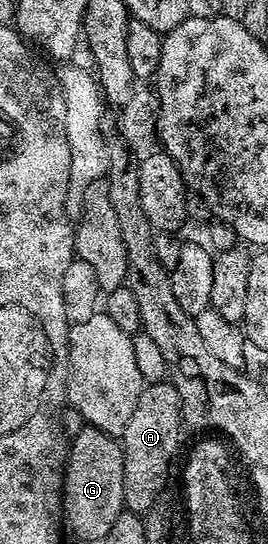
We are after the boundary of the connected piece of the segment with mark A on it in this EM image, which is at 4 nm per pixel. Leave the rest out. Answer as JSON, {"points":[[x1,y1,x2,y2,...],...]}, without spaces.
{"points":[[173,381,151,382,136,400,136,412,122,429,120,441,124,456,124,506,131,514,145,515,163,497,166,481,170,478,170,465,178,450,178,437,182,434,184,419,182,401]]}

